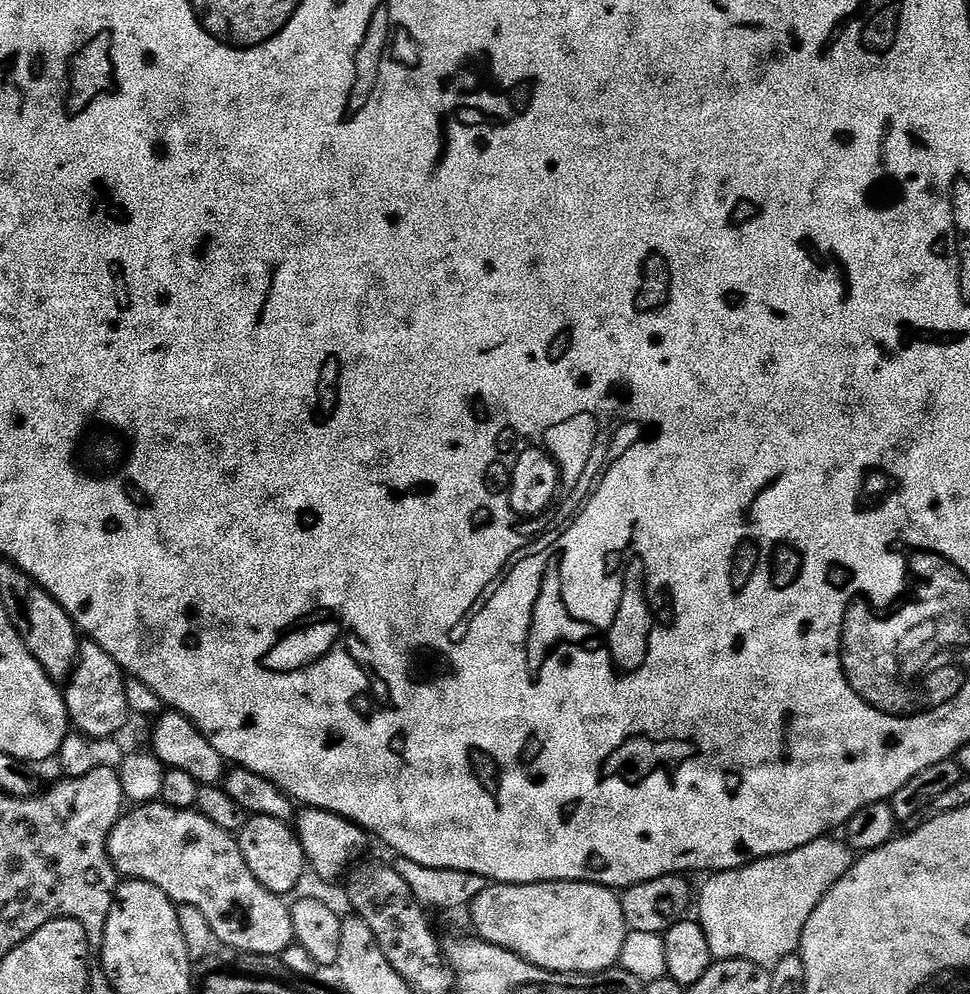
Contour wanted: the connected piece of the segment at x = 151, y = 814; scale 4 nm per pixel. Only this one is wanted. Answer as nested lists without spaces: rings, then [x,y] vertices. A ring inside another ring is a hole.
[[[163,802],[141,804],[131,810],[121,815],[108,839],[112,865],[121,877],[150,882],[150,886],[158,886],[162,894],[171,898],[173,904],[195,906],[197,910],[202,910],[210,922],[210,930],[214,930],[221,945],[229,944],[252,956],[280,958],[294,943],[291,907],[286,903],[285,897],[266,890],[266,886],[262,886],[262,882],[250,874],[250,866],[246,866],[246,858],[242,858],[242,850],[233,833],[214,826],[214,822],[210,822],[210,818],[200,812],[177,810]]]

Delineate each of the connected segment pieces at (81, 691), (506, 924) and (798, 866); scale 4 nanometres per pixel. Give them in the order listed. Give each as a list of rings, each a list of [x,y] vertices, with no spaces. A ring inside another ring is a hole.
[[[80,641],[80,653],[71,676],[63,685],[64,701],[71,727],[93,742],[116,736],[128,724],[130,713],[126,702],[126,673],[124,669],[94,641]]]
[[[548,880],[544,884],[489,883],[470,906],[475,935],[488,944],[504,948],[526,962],[547,972],[595,974],[609,971],[620,963],[622,942],[630,931],[622,914],[620,896],[601,884],[583,884],[581,880]]]
[[[825,838],[815,840],[806,846],[798,846],[798,850],[787,852],[781,856],[767,856],[761,860],[755,860],[753,864],[745,864],[743,868],[735,868],[729,872],[717,872],[707,877],[708,884],[712,887],[712,928],[710,924],[710,939],[712,941],[712,955],[716,960],[749,960],[758,965],[759,968],[770,970],[774,966],[778,966],[778,962],[782,962],[782,958],[793,955],[800,947],[800,939],[802,938],[802,930],[806,926],[806,922],[810,922],[810,914],[814,914],[814,910],[818,910],[818,902],[822,902],[822,898],[826,898],[826,894],[834,886],[834,882],[838,882],[838,878],[842,878],[846,874],[846,870],[850,870],[854,853],[843,839]]]

